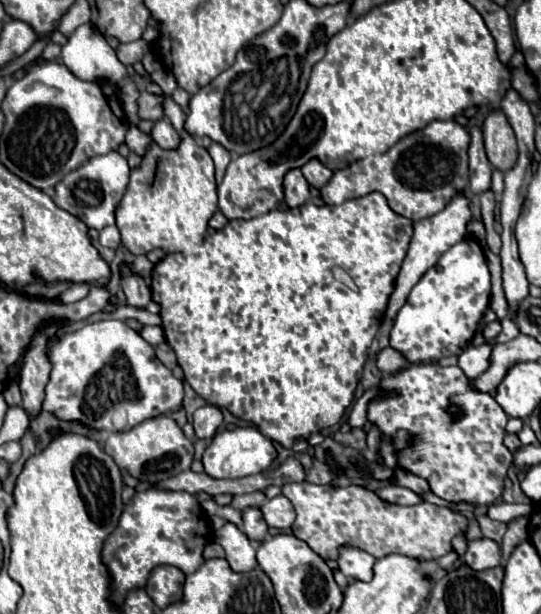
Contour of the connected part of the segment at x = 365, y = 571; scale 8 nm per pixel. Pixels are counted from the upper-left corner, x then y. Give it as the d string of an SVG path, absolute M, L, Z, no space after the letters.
M340 547L338 551L338 567L346 577L360 579L360 581L370 581L372 579L372 565L374 557L368 555L366 551L360 551L358 547Z

